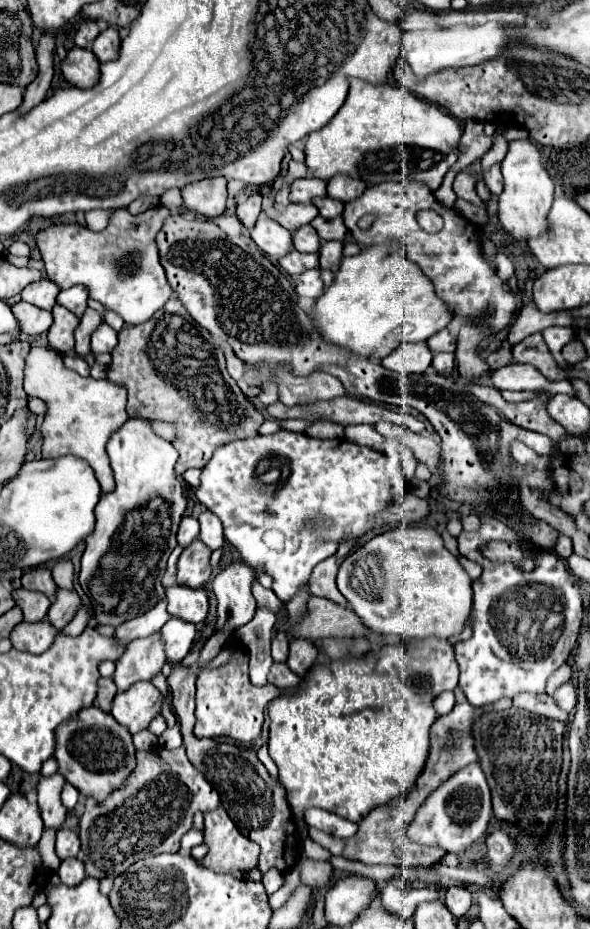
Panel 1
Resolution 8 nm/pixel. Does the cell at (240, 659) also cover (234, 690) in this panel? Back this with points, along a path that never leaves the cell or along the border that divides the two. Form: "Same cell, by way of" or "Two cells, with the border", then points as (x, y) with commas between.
Same cell, by way of (237, 675)

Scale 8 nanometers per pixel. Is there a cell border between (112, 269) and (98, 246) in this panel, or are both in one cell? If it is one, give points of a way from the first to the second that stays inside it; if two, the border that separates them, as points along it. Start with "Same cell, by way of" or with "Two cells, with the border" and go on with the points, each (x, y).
Same cell, by way of (106, 258)

